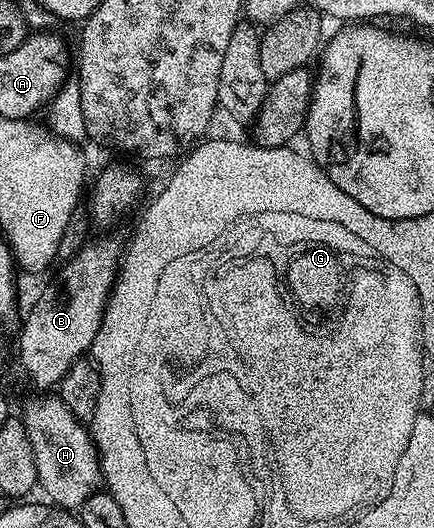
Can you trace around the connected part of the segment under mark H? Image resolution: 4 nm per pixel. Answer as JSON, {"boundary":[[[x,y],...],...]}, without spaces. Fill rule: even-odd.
{"boundary":[[[39,396],[21,414],[25,432],[29,432],[29,444],[33,448],[33,460],[39,477],[38,485],[48,494],[56,507],[78,508],[85,499],[101,486],[99,451],[88,427],[79,422],[65,408],[57,396]],[[51,397],[51,398],[47,398]]]}

